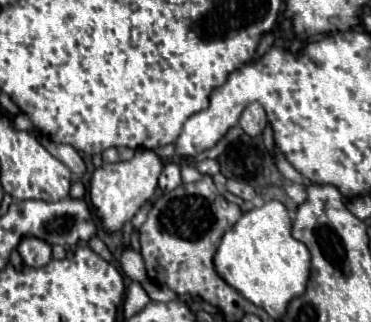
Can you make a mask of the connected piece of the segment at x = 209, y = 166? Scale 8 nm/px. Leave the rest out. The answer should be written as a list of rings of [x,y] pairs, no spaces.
[[[202,160],[196,164],[196,168],[200,174],[206,174],[206,176],[216,176],[220,172],[220,166],[216,160]]]

